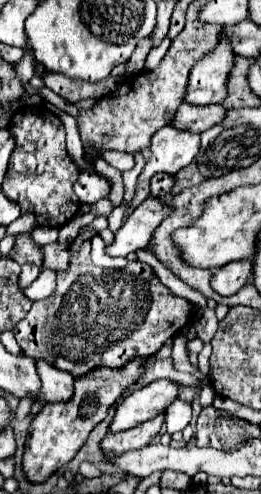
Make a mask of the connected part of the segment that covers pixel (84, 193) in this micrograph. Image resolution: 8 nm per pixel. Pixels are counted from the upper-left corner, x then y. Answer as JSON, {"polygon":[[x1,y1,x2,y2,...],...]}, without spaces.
{"polygon":[[82,170,80,178,74,184,74,192,82,204,94,204,102,198,108,198,110,184,104,178,100,178,98,174]]}

